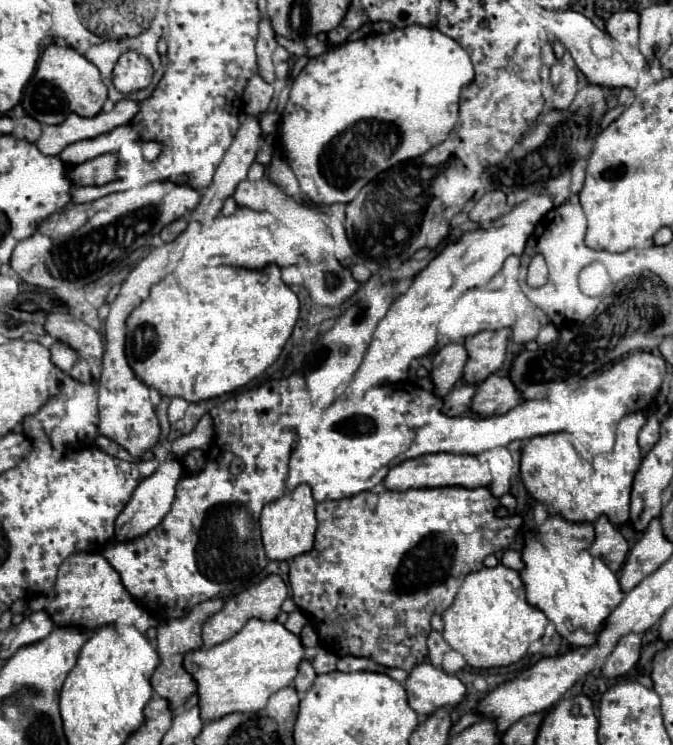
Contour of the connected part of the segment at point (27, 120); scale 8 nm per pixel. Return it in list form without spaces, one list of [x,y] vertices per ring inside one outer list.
[[[23,116],[17,122],[17,128],[13,132],[17,138],[23,138],[27,142],[37,142],[37,138],[41,136],[41,124],[37,120],[31,120],[31,116]]]

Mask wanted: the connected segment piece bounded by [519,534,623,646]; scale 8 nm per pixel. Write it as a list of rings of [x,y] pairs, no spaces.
[[[527,534],[523,540],[521,560],[523,568],[519,574],[527,592],[527,602],[535,604],[535,608],[557,626],[557,634],[567,638],[573,646],[591,646],[601,632],[605,618],[623,598],[617,574],[607,568],[605,560],[591,556],[587,550],[581,550],[575,556],[571,574],[563,574],[553,566],[543,544],[533,534]]]

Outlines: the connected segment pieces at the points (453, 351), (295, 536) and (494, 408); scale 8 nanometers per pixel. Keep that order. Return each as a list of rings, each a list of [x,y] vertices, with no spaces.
[[[447,344],[443,346],[435,358],[433,358],[433,370],[431,370],[431,382],[433,382],[433,392],[437,396],[447,396],[455,382],[461,378],[463,366],[467,360],[467,350],[463,344]]]
[[[299,484],[293,492],[287,492],[279,500],[267,504],[259,518],[261,538],[269,558],[273,560],[289,560],[313,548],[313,538],[317,530],[315,520],[315,500],[311,496],[311,488],[307,484]]]
[[[491,374],[477,386],[477,392],[471,402],[471,412],[477,416],[505,414],[507,410],[515,408],[521,400],[523,398],[519,396],[519,392],[515,392],[511,380]]]

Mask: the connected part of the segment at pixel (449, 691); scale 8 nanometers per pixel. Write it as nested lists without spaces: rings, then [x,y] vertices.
[[[431,662],[417,664],[405,682],[407,702],[417,712],[419,720],[425,720],[441,706],[453,706],[464,699],[466,688],[453,674]]]

